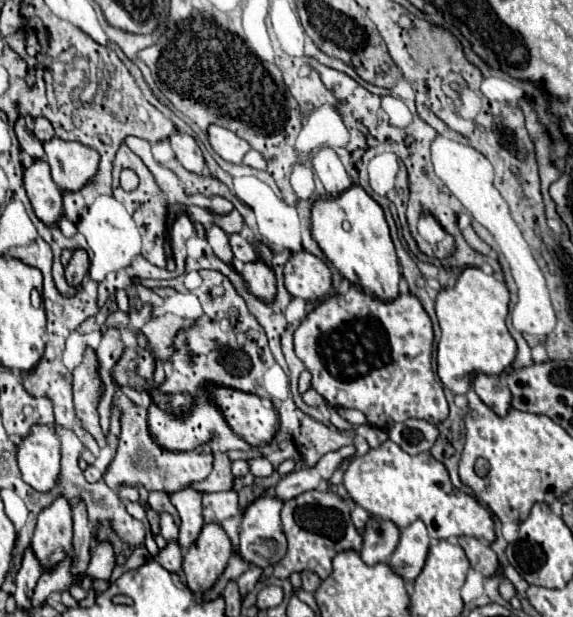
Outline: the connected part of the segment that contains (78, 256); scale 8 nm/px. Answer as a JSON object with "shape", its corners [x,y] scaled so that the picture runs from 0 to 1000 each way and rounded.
{"shape":[[[129,405],[122,428],[115,431],[115,457],[136,467],[154,444],[154,412],[147,405]]]}

